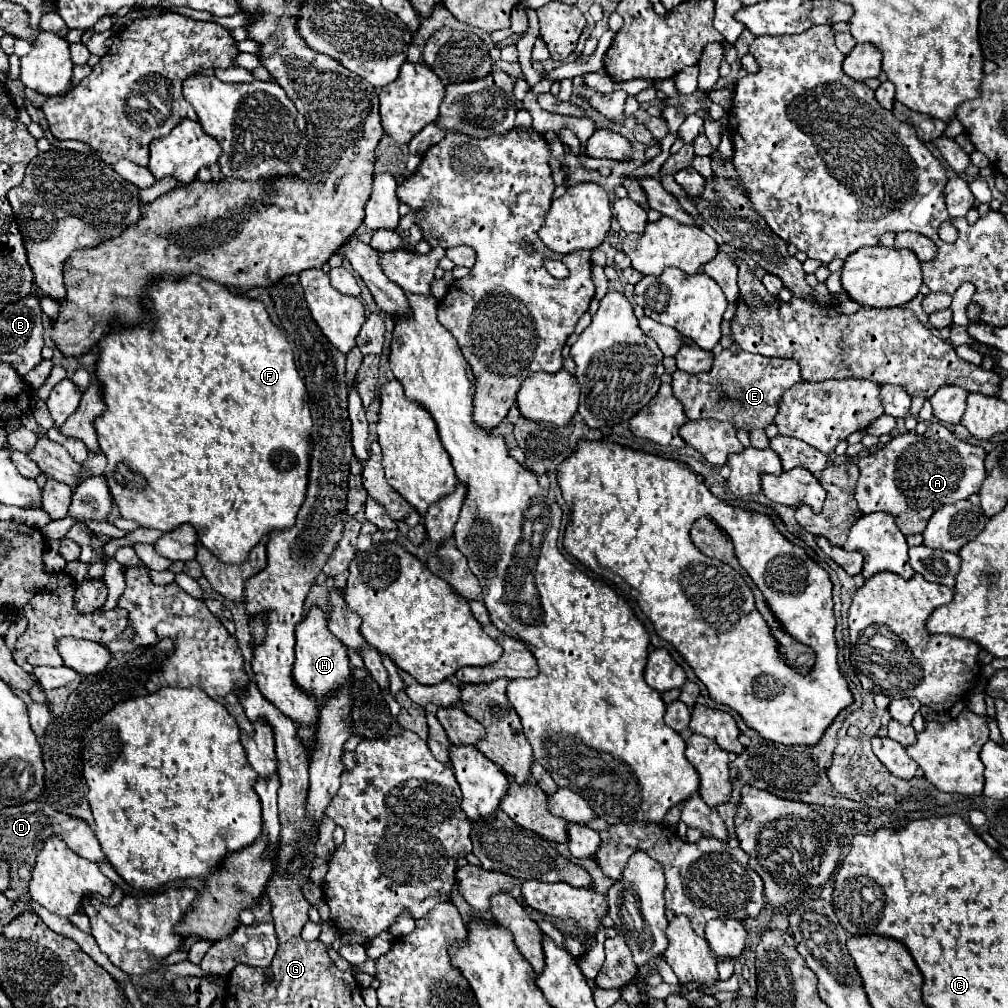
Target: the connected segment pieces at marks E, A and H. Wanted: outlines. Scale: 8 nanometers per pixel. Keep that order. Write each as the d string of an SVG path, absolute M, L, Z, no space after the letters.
M733 344L731 348L715 356L709 372L675 372L671 386L675 396L681 400L689 420L723 420L751 432L753 428L767 428L769 424L773 424L781 396L799 382L803 382L801 366L795 360L747 354Z
M931 424L923 436L915 432L897 434L877 452L859 458L861 476L855 486L855 500L863 514L891 514L905 536L921 534L935 510L979 492L985 480L985 454L981 446L955 438L943 424Z
M311 606L307 616L297 624L295 636L297 636L297 644L295 644L297 660L295 660L293 676L301 688L307 688L307 692L315 692L315 696L319 696L319 700L321 700L321 698L329 696L337 686L341 686L349 680L351 664L349 664L347 648L339 638L335 638L331 634L329 616L319 606Z

